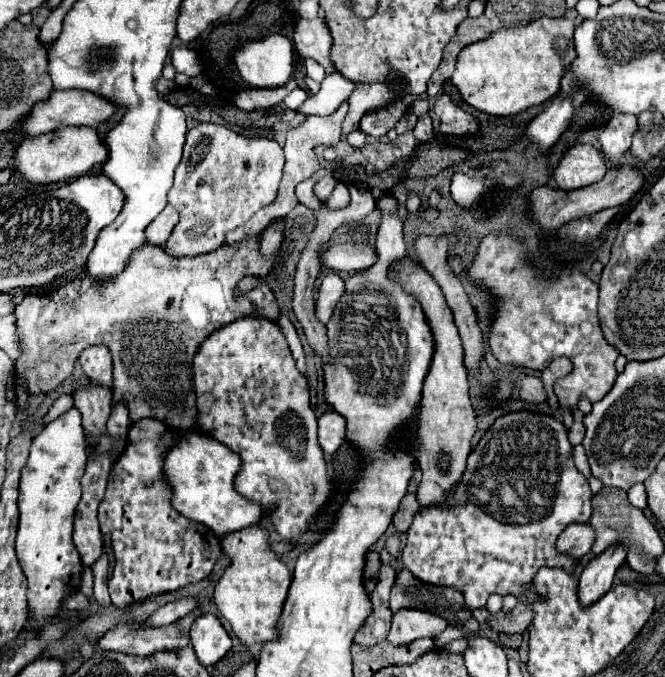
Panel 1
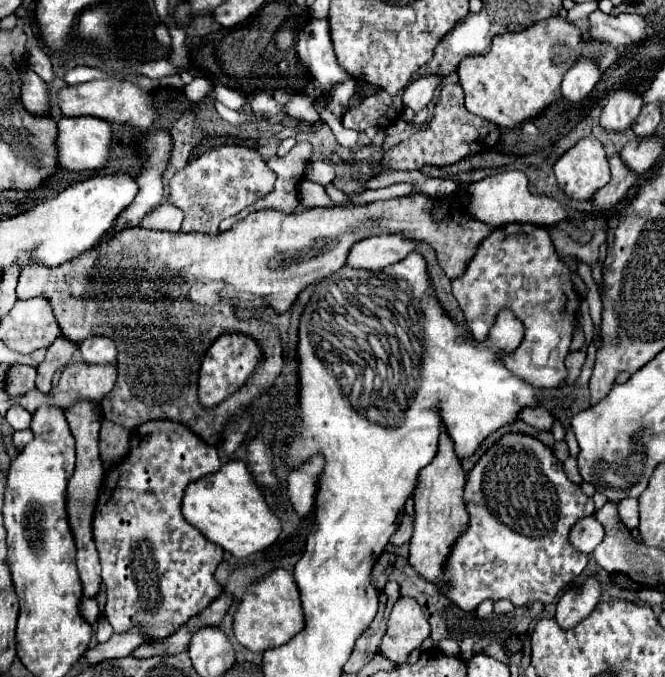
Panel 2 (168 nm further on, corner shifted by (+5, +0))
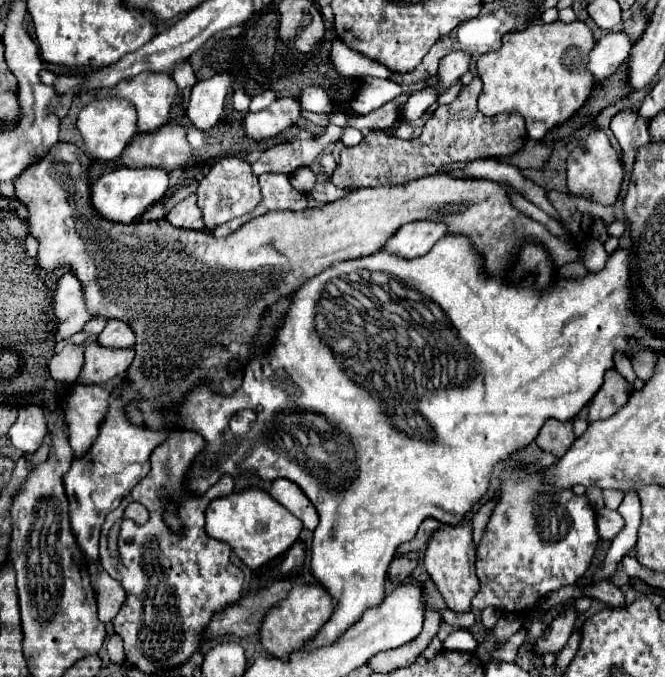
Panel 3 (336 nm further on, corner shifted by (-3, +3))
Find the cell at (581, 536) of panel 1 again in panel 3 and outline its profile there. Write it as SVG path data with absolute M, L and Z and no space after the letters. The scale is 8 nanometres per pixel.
M602 508L596 514L596 526L598 526L598 534L602 540L612 540L622 530L624 520L616 510Z

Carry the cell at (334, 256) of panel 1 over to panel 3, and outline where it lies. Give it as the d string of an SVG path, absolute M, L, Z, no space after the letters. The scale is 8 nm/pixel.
M410 222L400 228L382 250L392 252L400 258L420 258L424 256L440 238L446 236L446 226L440 222Z

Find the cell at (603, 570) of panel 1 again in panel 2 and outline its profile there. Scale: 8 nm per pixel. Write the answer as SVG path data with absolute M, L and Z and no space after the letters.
M588 577L580 589L568 589L556 603L556 623L560 629L572 629L580 619L588 617L600 601L600 583L596 577Z

